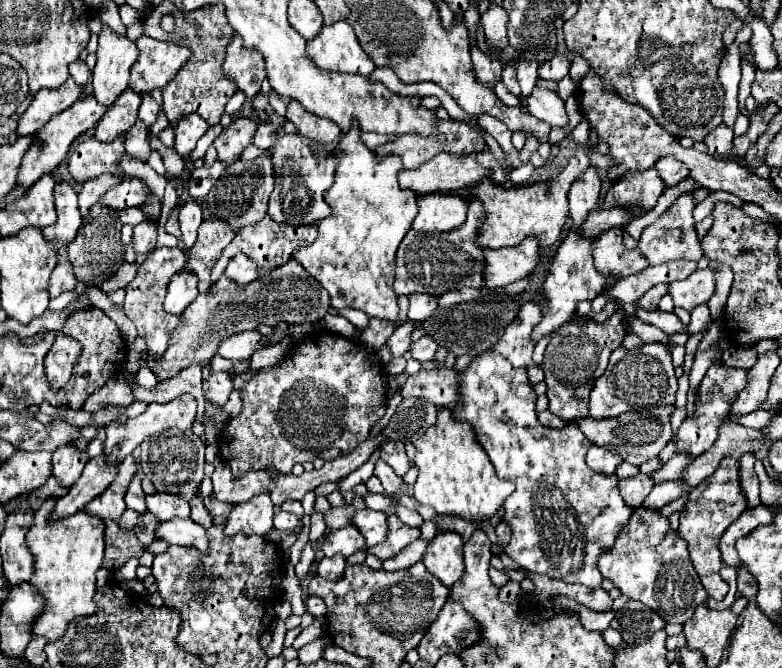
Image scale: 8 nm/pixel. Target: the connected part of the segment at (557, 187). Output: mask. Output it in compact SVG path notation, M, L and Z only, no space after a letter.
M578 148L576 156L570 158L568 166L564 166L554 180L524 186L498 186L490 178L482 180L476 188L472 188L472 196L482 198L486 206L486 222L482 224L476 242L484 248L502 248L518 246L526 236L538 236L542 248L556 244L560 240L560 230L568 220L568 188L588 170L588 166L588 152Z

